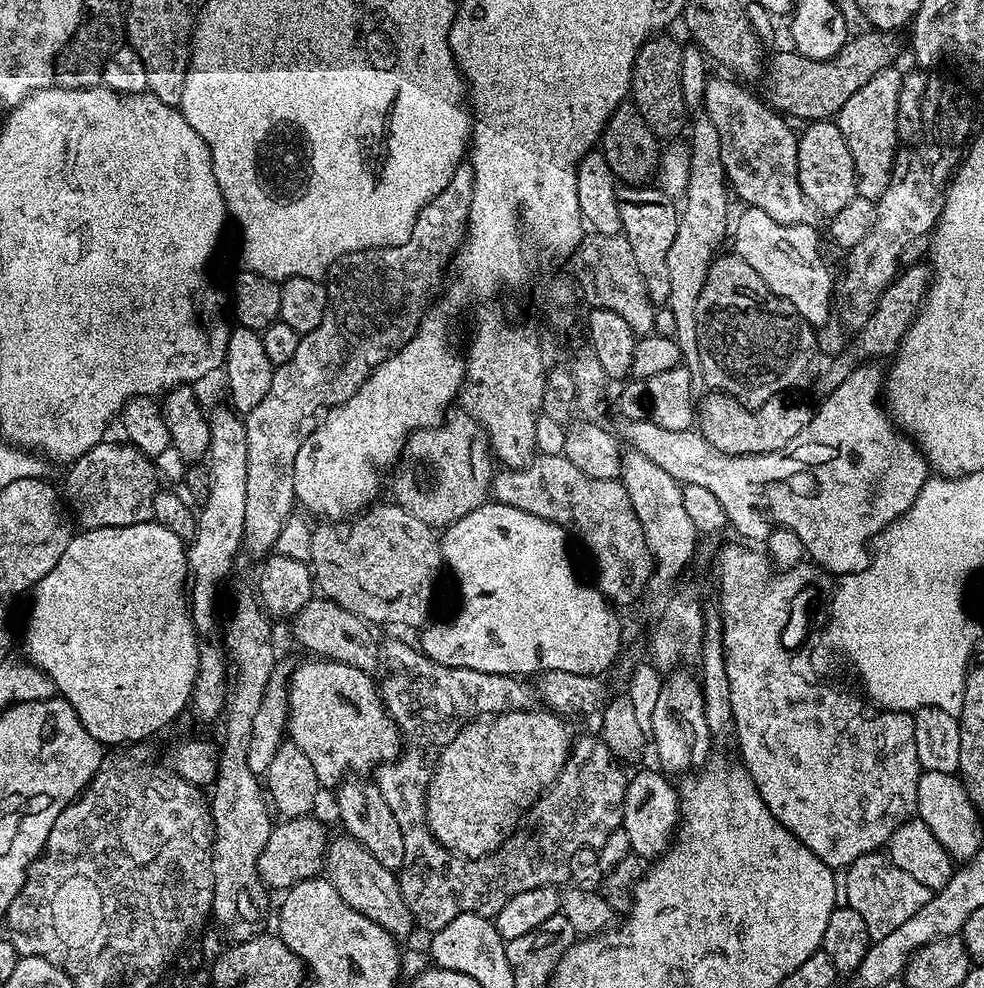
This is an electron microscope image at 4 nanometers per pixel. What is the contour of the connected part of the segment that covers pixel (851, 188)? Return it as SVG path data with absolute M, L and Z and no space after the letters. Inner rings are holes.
M814 120L807 125L803 133L799 133L798 146L798 182L802 186L802 194L809 205L830 218L846 206L858 195L856 191L856 171L854 158L850 158L850 146L846 146L846 138L842 138L839 123L832 120Z

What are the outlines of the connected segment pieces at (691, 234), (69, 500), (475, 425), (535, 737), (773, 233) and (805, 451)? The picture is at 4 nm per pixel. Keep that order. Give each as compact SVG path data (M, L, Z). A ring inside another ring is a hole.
M696 110L691 113L690 125L688 128L688 133L690 132L690 140L688 140L688 147L691 152L691 172L689 174L689 181L686 186L685 194L682 198L682 205L679 209L679 222L677 233L674 236L674 244L670 246L670 251L667 254L667 266L669 267L669 277L670 277L670 298L666 305L667 311L670 310L672 314L672 322L674 324L674 330L672 330L672 337L676 345L679 348L679 352L684 351L684 344L688 344L688 352L698 352L697 344L697 298L701 294L702 286L705 285L705 280L708 277L708 271L711 268L711 262L717 253L717 246L721 242L724 234L727 235L728 229L726 230L726 224L730 222L730 216L728 220L728 196L730 197L730 188L727 183L727 176L724 172L724 163L721 160L721 139L718 136L718 130L714 127L714 122L710 122L707 112L703 110Z
M108 443L86 450L86 454L67 465L68 481L62 486L62 492L75 523L80 523L84 530L147 524L153 519L152 498L158 492L156 468L152 465L155 463L133 444Z
M459 406L449 407L444 419L434 428L420 428L413 432L404 443L404 450L391 469L392 496L395 503L400 504L414 518L422 518L433 530L443 530L449 524L458 522L458 518L466 518L470 510L478 510L478 506L486 503L490 496L490 485L494 468L488 465L490 445L488 432L466 410Z
M509 710L485 715L465 725L439 754L428 786L426 822L432 837L453 854L464 858L487 858L517 831L520 815L551 789L572 751L574 735L563 715L551 710Z
M751 206L743 210L745 212L737 220L735 217L736 233L732 232L730 236L730 240L732 238L736 243L735 255L740 256L742 262L746 262L746 266L750 266L750 270L754 270L754 274L758 274L758 278L762 278L762 282L766 282L766 286L770 286L770 290L778 294L778 298L786 298L786 302L790 302L790 306L794 306L794 310L802 314L806 323L813 326L827 324L830 320L828 311L832 308L832 272L820 253L820 240L811 228L811 223L783 224L774 222L774 218L770 218L770 214L765 214L763 210Z
M867 362L860 364L856 369L843 379L842 384L831 389L827 393L829 395L812 413L812 420L806 426L802 426L802 431L798 433L798 438L793 438L791 442L786 442L786 446L782 446L773 452L763 452L757 456L727 456L718 450L714 450L714 446L710 446L706 442L706 438L702 438L699 431L696 430L670 430L658 426L650 418L647 420L624 420L624 436L628 439L628 448L633 452L641 452L646 458L650 458L650 462L654 462L654 466L658 466L661 470L666 470L666 474L670 474L670 478L674 478L681 486L693 483L699 486L706 486L711 494L718 498L718 502L722 504L727 516L727 523L730 528L737 532L740 536L745 536L748 540L760 540L772 535L775 528L788 528L802 542L805 553L810 557L811 563L819 566L825 573L833 572L836 578L849 576L855 572L866 570L866 566L872 561L872 552L874 541L888 525L892 524L897 516L906 514L906 510L910 510L910 506L914 502L914 498L918 498L918 490L922 490L922 486L930 479L930 470L923 462L923 457L915 445L904 435L898 434L897 429L892 422L888 420L887 415L883 412L882 402L880 399L880 389L882 386L882 368L879 363Z

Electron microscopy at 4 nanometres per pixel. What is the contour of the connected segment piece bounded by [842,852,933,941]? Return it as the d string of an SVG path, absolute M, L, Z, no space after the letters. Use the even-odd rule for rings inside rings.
M867 852L859 856L853 864L848 865L842 876L842 896L846 899L847 907L858 910L862 914L862 922L866 922L869 941L881 940L890 934L897 926L902 926L906 918L914 918L922 906L932 896L933 889L922 886L906 874L906 870L898 870L883 855ZM881 856L881 857L880 857ZM845 875L845 876L844 876Z

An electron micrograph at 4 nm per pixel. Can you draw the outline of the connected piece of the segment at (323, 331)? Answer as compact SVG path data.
M468 162L461 163L454 170L454 178L450 178L446 190L442 190L442 194L434 197L421 210L410 238L406 238L402 246L348 252L336 261L326 280L328 309L322 322L318 322L314 330L301 335L298 350L294 350L294 358L273 371L266 398L262 398L262 402L258 402L258 406L254 406L254 410L243 417L248 443L246 522L242 541L244 552L253 552L254 555L263 557L275 549L282 526L292 517L298 504L294 490L294 458L298 458L302 442L310 438L312 431L319 426L331 408L350 399L360 389L362 382L366 382L369 374L420 328L420 322L426 315L424 307L428 304L428 291L443 278L444 267L447 269L451 265L456 249L464 241L473 190L472 165Z

